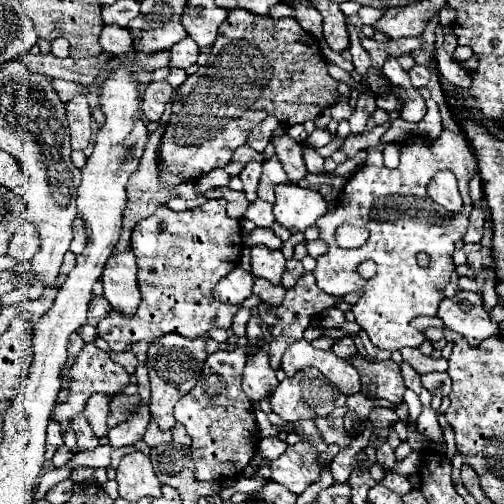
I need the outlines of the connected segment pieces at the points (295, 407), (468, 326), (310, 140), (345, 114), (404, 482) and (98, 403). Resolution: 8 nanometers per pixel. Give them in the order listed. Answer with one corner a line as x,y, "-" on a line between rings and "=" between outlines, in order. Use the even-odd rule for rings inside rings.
303,368
295,372
295,376
279,382
275,392
271,392
267,400
271,402
271,410
275,414
279,414
285,422
293,422
293,420
315,420
331,414
335,408
333,402
337,396
339,396
339,390
331,384
331,380
327,380
327,376
323,376
317,368
=
459,290
455,296
445,298
439,304
437,314
445,326
457,334
463,334
471,346
479,346
483,340
499,334
497,324
483,308
481,294
=
315,128
315,130
313,130
313,134
309,134
305,142
307,142
311,148
321,148
321,146
329,144
329,140
331,140
331,134
329,134
329,130
327,130
327,128
325,128
325,130
=
335,104
333,108
331,108
331,116
333,116
333,120
335,122
341,122
341,120
349,120
349,116
353,114
353,110
351,110
351,106
349,104
=
389,472
389,474
385,476
383,484
385,484
391,492
395,492
395,494
399,494
399,496
403,496
403,494
407,494
407,492
411,490
409,478
403,476
403,474
395,474
395,472
=
91,396
91,400
87,400
83,414
87,416
95,436
105,436
107,434
107,412
109,412
109,402
105,396

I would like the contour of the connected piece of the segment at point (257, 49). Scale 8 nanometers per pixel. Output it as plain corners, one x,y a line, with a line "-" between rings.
237,8
235,12
229,12
227,20
219,26
219,36
211,46
207,64
199,66
199,70
187,76
187,80
175,90
171,122
165,126
159,146
159,182
163,188
175,188
211,172
213,168
225,166
233,152
247,142
251,128
255,128
265,116
277,116
283,126
303,124
305,120
315,120
337,96
337,80
329,76
319,42
309,32
303,32
293,18
261,18

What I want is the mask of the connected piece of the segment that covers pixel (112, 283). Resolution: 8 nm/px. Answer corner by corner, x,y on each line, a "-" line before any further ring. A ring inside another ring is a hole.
129,250
111,254
105,264
101,280
103,280
103,296
109,300
109,304
127,318
135,316
141,292
137,284
137,264
133,252

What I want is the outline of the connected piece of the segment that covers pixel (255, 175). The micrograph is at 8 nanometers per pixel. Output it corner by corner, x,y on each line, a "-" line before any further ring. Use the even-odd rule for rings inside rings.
251,160
239,174
243,182
259,182
259,176
261,176
261,162
255,162
255,160

